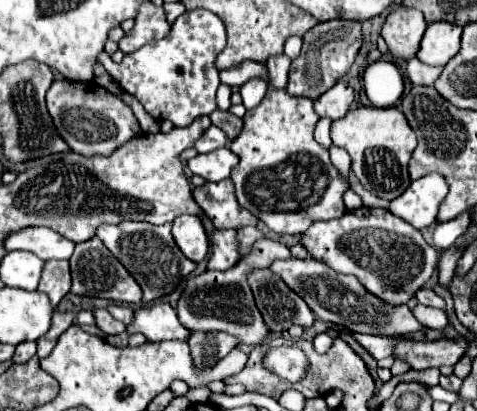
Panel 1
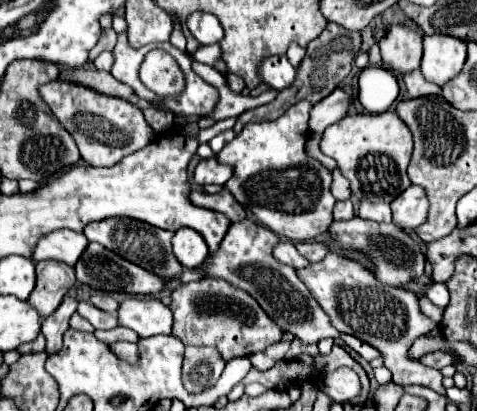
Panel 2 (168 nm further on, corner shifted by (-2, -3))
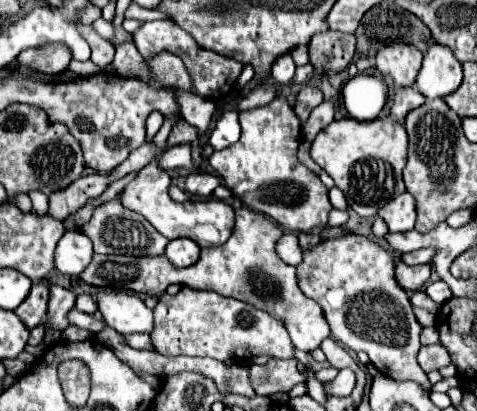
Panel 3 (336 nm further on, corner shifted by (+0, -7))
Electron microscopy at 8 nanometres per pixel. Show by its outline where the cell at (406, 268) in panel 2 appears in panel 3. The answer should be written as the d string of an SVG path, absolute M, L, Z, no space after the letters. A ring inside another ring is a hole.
M427 248L427 250L415 250L415 252L409 252L409 254L403 254L401 260L407 266L419 266L419 264L429 264L431 256L433 256L433 252Z

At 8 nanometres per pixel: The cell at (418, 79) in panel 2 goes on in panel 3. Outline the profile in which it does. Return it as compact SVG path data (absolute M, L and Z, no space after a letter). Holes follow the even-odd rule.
M397 88L395 90L395 100L393 100L393 108L391 108L391 116L395 116L399 122L405 120L405 116L413 110L419 108L425 102L425 96L415 88Z

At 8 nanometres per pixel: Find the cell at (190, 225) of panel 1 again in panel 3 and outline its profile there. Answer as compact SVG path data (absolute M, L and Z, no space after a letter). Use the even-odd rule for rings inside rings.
M175 238L167 244L167 250L165 250L165 256L169 258L169 262L177 268L187 268L187 266L193 266L197 260L199 260L199 252L201 248L189 240L189 238Z

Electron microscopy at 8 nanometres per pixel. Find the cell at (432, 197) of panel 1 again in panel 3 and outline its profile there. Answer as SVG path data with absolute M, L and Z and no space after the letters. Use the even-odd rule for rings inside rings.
M405 192L401 196L397 196L395 200L387 202L379 216L387 222L389 232L407 232L415 226L417 220L417 206L415 206L415 198Z

